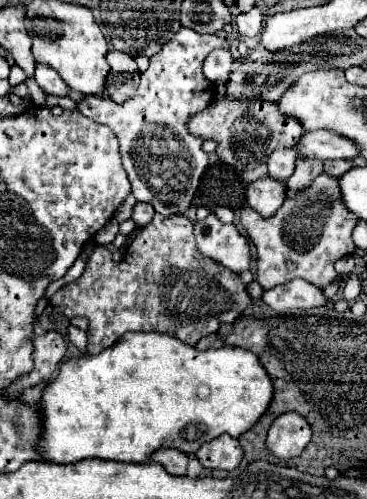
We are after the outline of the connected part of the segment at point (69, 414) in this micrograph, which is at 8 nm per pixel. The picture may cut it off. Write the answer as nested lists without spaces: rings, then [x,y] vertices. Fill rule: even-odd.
[[[127,333],[123,335],[117,343],[113,343],[111,347],[107,347],[107,351],[101,351],[99,355],[89,355],[83,353],[77,359],[69,359],[65,363],[61,363],[59,375],[55,381],[51,381],[41,395],[39,401],[39,419],[41,419],[41,439],[37,443],[37,451],[45,461],[53,461],[53,463],[77,463],[83,459],[111,459],[111,461],[123,461],[123,463],[145,463],[151,461],[151,455],[159,449],[181,449],[183,453],[191,455],[195,453],[203,443],[229,433],[231,437],[239,437],[241,433],[245,433],[247,429],[251,429],[251,425],[265,413],[265,409],[269,407],[271,401],[271,379],[267,377],[265,369],[261,367],[259,359],[255,355],[251,355],[251,351],[247,349],[239,349],[239,347],[221,347],[221,349],[207,349],[207,351],[199,351],[195,347],[189,347],[185,343],[181,343],[179,339],[171,337],[171,335],[159,335],[159,333]]]

